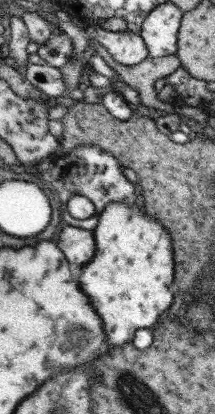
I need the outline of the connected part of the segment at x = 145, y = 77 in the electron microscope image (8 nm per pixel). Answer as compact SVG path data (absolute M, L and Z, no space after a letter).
M94 33L91 34L90 45L96 49L96 53L107 61L109 66L117 71L123 82L127 82L130 86L137 89L141 104L154 107L157 110L163 110L165 113L177 111L175 106L161 101L157 97L158 91L154 89L157 79L171 75L181 66L180 59L176 54L164 55L163 57L147 56L141 63L129 67L129 65L119 63L107 47L94 37Z

